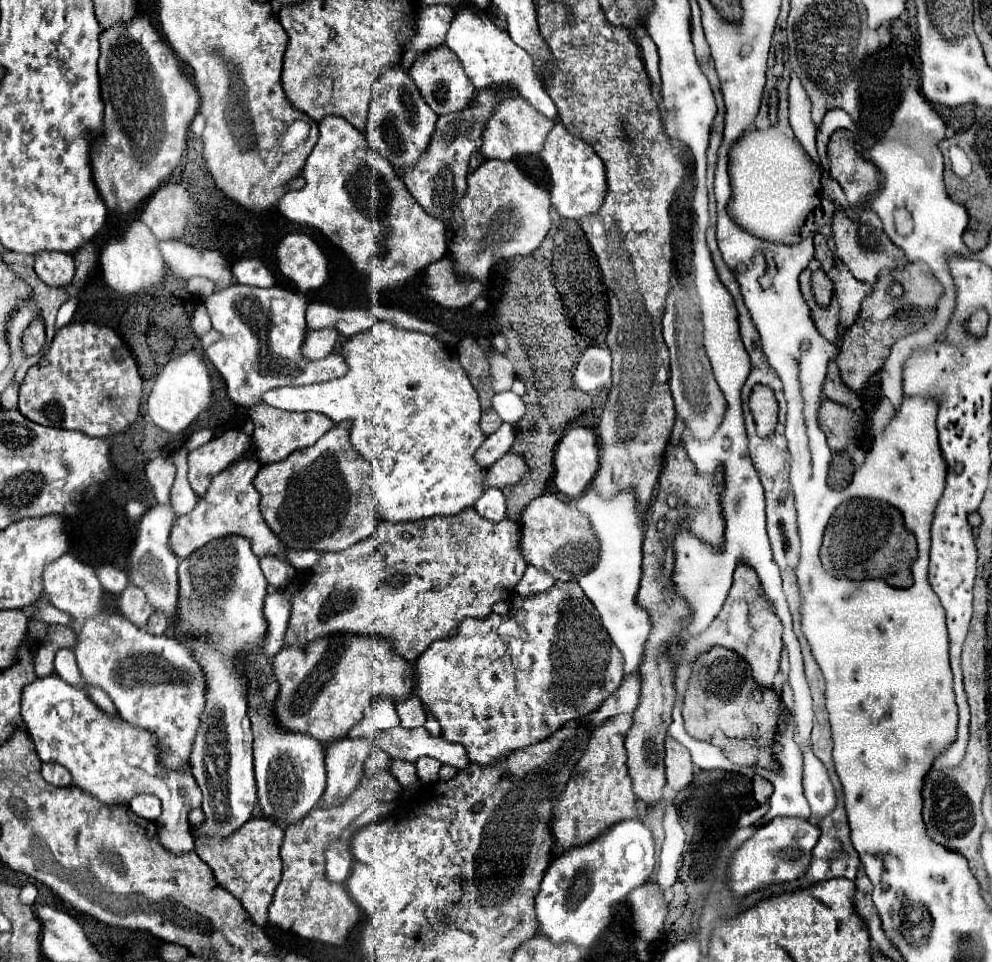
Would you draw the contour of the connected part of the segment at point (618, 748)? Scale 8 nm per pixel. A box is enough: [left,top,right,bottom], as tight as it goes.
[554,714,640,854]

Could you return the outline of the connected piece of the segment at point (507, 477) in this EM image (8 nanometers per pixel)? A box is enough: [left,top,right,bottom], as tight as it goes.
[486,452,528,490]

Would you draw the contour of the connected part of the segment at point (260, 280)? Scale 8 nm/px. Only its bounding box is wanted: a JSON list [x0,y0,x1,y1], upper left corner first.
[232,258,276,288]

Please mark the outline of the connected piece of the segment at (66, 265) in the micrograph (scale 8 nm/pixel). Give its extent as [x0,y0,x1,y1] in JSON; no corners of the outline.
[34,252,74,288]

